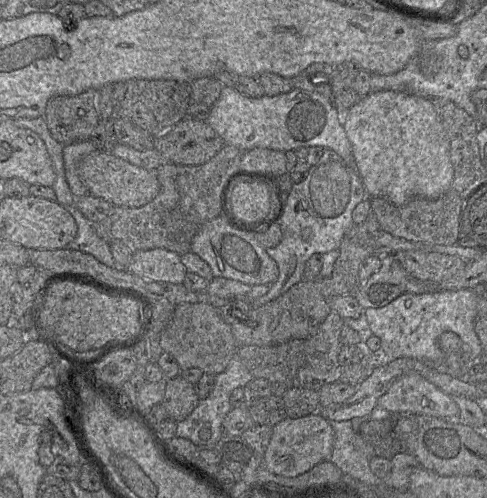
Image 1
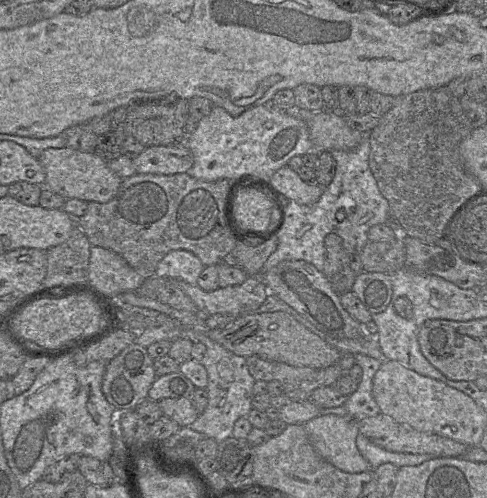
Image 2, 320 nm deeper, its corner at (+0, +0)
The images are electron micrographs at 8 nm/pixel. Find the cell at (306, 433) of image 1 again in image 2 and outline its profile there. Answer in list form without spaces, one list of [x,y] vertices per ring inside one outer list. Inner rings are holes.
[[[328,414],[319,415],[304,424],[317,453],[336,468],[348,473],[374,470],[358,450],[357,420],[350,416]]]

